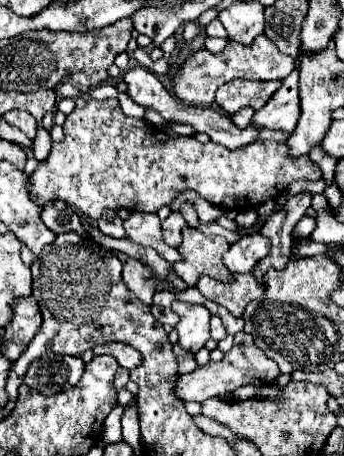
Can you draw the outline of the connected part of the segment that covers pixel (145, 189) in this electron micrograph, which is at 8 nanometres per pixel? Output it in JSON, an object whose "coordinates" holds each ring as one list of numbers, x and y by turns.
{"coordinates":[[76,98,76,108,66,116,64,140,52,142,52,150,44,162,28,176,28,194,36,206,46,206,48,202,62,200,70,204,78,214,98,220,104,210,126,208,130,212,158,212,158,208,170,204,176,194,190,188,200,192,208,202,222,210,250,210,266,200,276,200,292,182,296,180,320,180,320,168,310,160,290,162,286,154,286,144,264,146,264,142,252,142,250,146,238,150,226,150,218,144,202,144,196,138,170,138,158,126,130,118,122,112,118,98,92,100]]}

